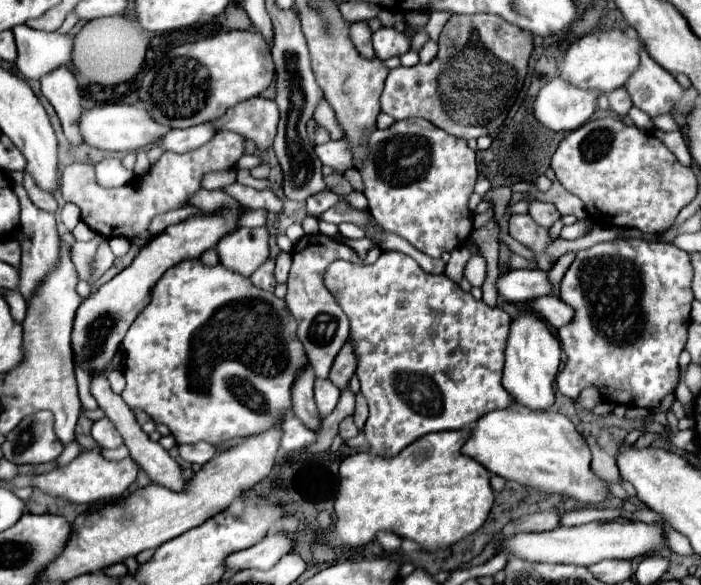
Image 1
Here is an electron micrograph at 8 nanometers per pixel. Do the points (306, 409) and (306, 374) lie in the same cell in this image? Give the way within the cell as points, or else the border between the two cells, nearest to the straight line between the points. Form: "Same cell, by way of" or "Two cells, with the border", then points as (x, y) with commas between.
Same cell, by way of (300, 402)

